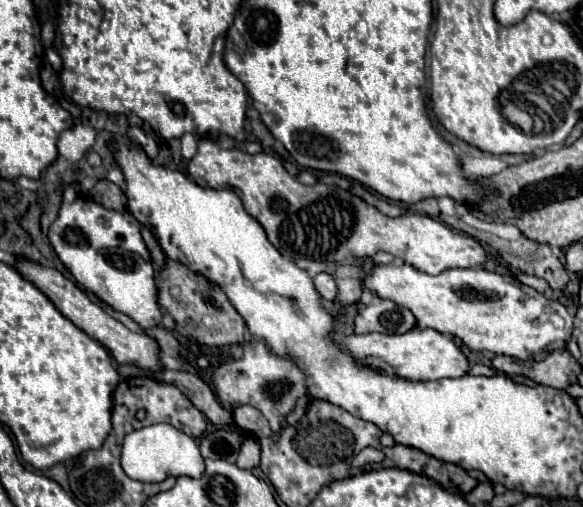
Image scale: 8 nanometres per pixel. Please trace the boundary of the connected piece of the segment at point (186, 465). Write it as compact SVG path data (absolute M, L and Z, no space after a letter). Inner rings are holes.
M153 424L125 436L121 450L121 466L127 476L131 476L131 480L139 482L163 482L169 476L199 478L205 472L205 462L197 442L191 436L173 428L171 424Z

